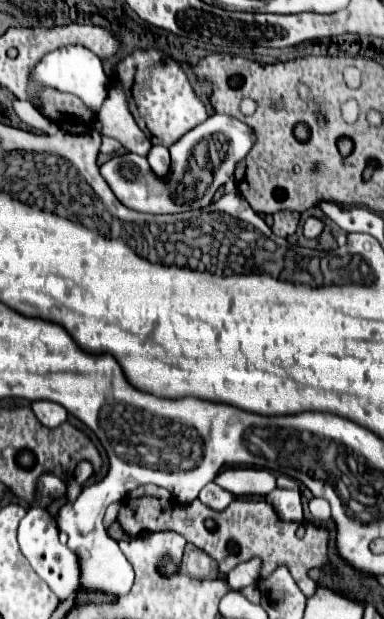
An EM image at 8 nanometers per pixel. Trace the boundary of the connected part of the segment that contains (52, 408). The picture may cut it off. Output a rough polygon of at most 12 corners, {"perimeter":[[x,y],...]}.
{"perimeter":[[33,402],[37,420],[47,428],[57,428],[67,420],[61,404]]}

